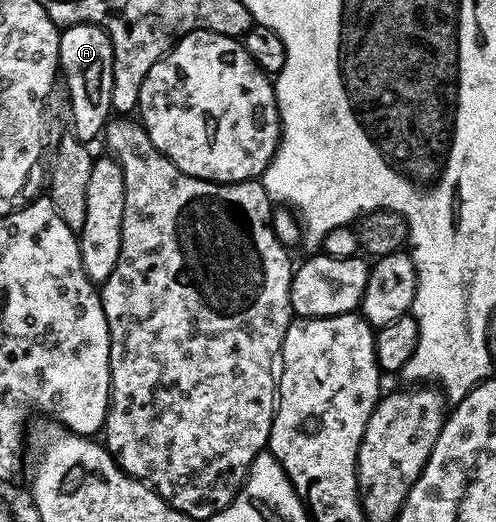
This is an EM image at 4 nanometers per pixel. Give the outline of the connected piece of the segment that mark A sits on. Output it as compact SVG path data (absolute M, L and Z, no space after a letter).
M69 25L60 34L60 68L62 85L68 88L68 105L72 108L71 132L85 143L103 134L104 126L113 116L112 44L108 32L100 25Z

